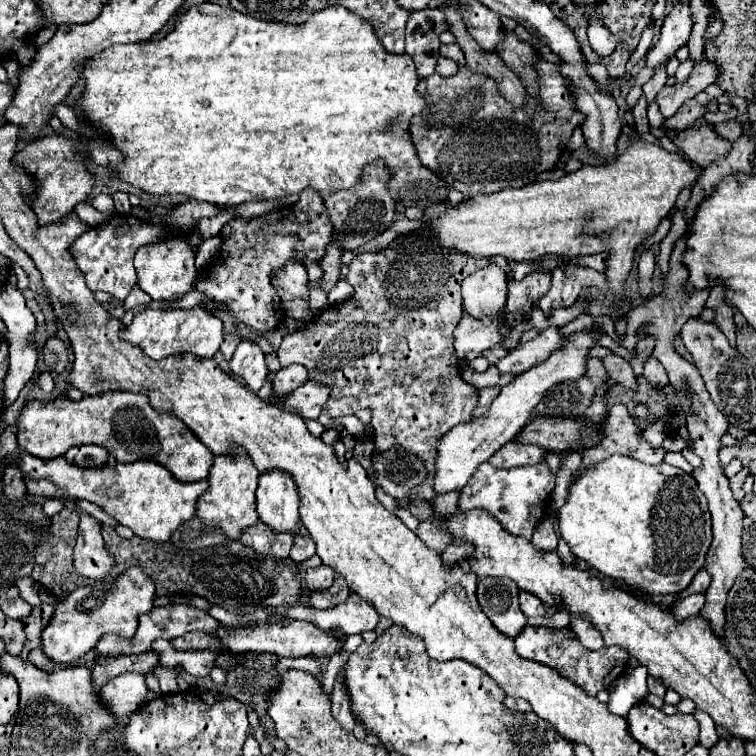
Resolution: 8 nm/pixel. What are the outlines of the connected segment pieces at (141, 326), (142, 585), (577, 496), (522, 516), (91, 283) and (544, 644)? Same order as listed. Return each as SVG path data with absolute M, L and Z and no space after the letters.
M203 308L191 310L151 310L135 314L131 326L121 332L121 338L139 346L149 358L163 360L171 354L193 354L195 358L213 358L223 342L223 324Z
M133 566L127 572L119 574L115 582L103 592L101 604L93 608L89 604L91 598L93 598L93 586L89 584L77 588L55 606L51 622L41 632L41 650L45 652L45 656L49 656L59 664L71 664L77 658L85 656L91 648L95 648L95 644L103 634L113 632L123 638L131 638L137 630L139 614L145 614L153 608L155 584L149 576L145 576L145 572L139 566Z
M613 454L599 462L597 468L589 468L569 488L569 498L559 510L559 532L567 540L571 552L597 572L609 578L621 578L653 596L665 596L685 590L691 578L703 568L711 544L711 514L691 474L669 464L647 466L627 456Z
M488 462L479 466L469 484L459 492L457 508L461 512L481 508L489 512L509 534L531 540L535 526L545 516L547 498L555 488L555 474L541 462L537 466L521 466L521 468L498 469Z
M113 214L103 224L89 228L85 234L81 234L69 248L71 256L77 262L77 268L83 272L87 286L95 290L103 290L111 294L115 302L123 302L131 288L135 286L135 268L133 268L133 256L135 252L151 242L159 242L169 236L169 230L163 222L151 224L149 220L143 220L135 214Z
M525 626L521 634L515 638L515 652L527 660L545 664L553 670L559 670L559 674L567 680L571 680L575 686L581 686L587 696L597 696L601 690L607 690L617 676L627 666L629 654L623 648L617 646L603 646L601 650L585 650L577 638L573 638L571 628L547 628L547 626Z

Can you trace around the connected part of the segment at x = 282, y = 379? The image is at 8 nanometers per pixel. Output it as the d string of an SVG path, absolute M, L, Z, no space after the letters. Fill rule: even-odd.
M291 364L287 368L281 368L273 378L273 394L271 402L289 396L295 388L299 388L307 380L307 370L301 368L301 364Z

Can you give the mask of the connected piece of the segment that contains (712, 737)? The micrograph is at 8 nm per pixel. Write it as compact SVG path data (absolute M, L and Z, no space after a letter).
M696 710L694 716L700 724L699 743L708 749L716 745L719 737L712 718L701 710Z

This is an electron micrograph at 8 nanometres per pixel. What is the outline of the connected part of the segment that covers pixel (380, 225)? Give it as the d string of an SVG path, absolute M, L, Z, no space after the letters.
M375 160L363 172L361 184L357 184L357 188L341 190L341 192L329 194L325 198L325 206L331 216L331 224L335 230L339 230L337 238L339 238L339 246L343 250L347 250L347 248L361 250L369 240L383 234L393 224L395 200L389 196L387 182L389 182L389 168L385 168L383 160Z

